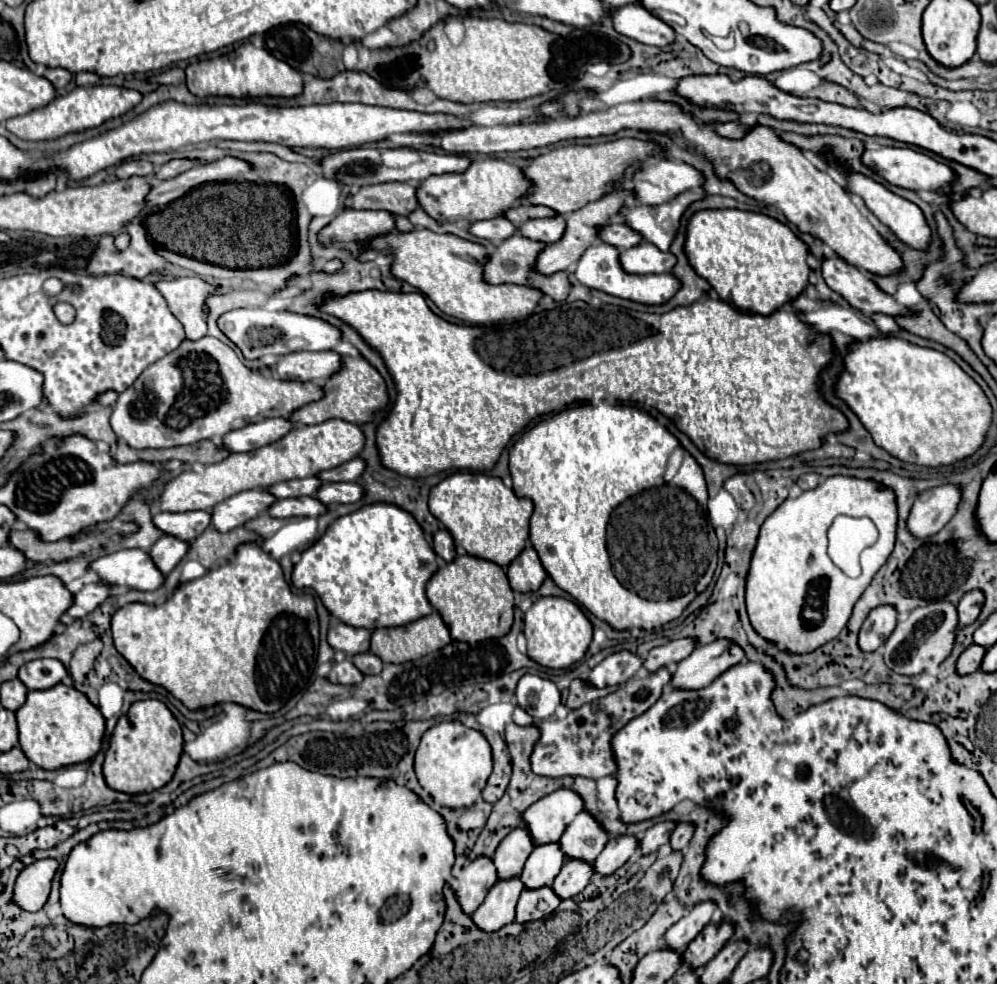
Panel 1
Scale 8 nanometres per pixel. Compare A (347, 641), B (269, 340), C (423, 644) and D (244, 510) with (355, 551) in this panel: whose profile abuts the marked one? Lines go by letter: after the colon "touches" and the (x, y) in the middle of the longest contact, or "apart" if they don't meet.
A: touches (353, 625)
B: apart
C: touches (402, 624)
D: apart

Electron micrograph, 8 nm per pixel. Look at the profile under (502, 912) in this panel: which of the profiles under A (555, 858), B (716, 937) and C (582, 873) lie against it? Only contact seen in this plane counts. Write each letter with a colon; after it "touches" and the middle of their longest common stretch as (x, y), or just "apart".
A: touches (521, 881)
B: apart
C: apart

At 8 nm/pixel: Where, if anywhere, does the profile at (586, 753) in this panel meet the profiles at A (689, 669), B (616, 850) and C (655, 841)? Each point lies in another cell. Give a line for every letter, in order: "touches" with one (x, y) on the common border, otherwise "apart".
A: touches (672, 676)
B: apart
C: apart

